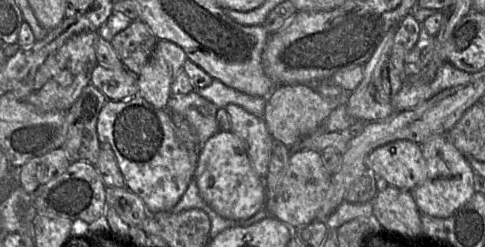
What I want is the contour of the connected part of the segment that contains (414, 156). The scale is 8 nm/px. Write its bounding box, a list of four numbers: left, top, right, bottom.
[365,140,427,190]

